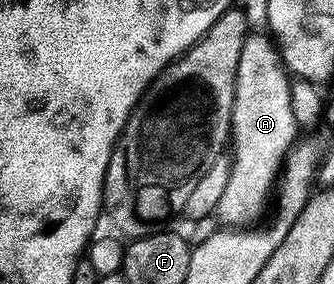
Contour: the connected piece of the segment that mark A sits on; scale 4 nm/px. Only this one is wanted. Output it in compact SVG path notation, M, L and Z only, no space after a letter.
M247 35L240 52L230 119L232 148L234 144L231 174L216 211L218 220L226 226L250 226L253 220L261 218L266 203L269 200L271 203L286 155L300 136L298 123L292 114L291 73L282 63L277 43L266 36Z

